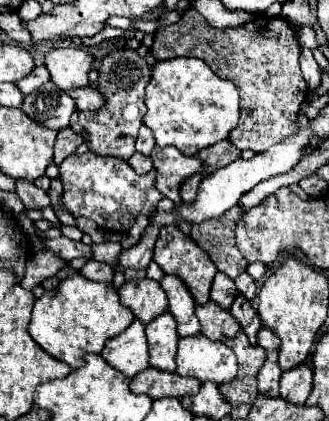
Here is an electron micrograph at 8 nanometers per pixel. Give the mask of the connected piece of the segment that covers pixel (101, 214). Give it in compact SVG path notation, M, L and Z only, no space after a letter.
M95 153L69 155L61 165L63 183L63 205L75 217L93 219L105 231L127 233L135 223L139 213L151 215L155 211L161 193L153 187L153 171L137 175L127 161L117 161L115 157L97 157Z

